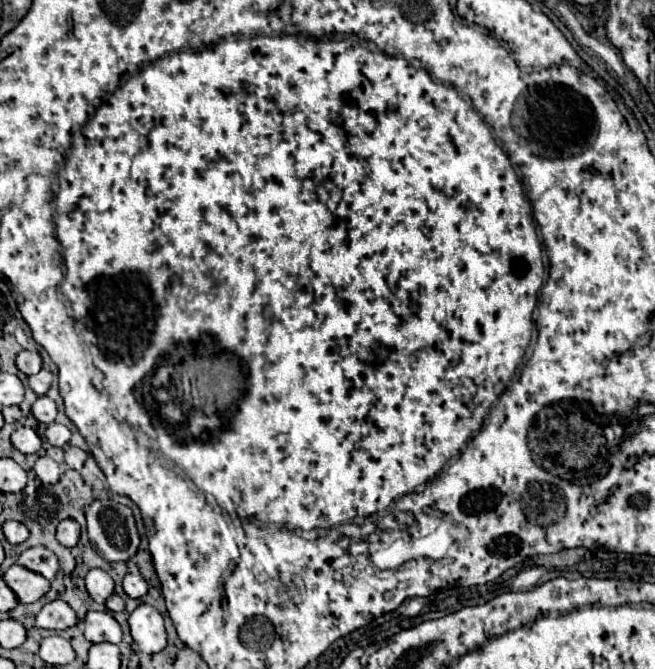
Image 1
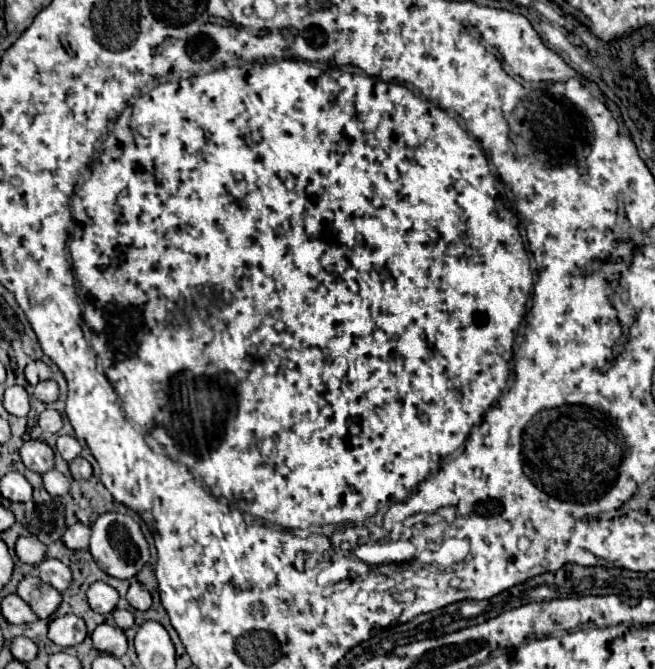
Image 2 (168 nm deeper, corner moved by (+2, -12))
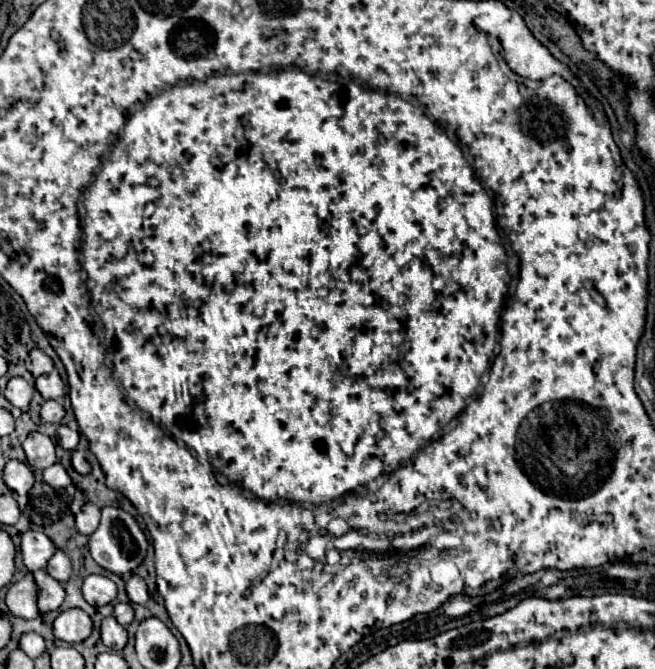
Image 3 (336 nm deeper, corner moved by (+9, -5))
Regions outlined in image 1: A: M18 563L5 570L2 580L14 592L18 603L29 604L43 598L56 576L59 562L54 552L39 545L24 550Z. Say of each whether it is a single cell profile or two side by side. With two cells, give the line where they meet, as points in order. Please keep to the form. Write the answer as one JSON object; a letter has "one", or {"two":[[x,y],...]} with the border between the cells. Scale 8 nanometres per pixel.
{"A":{"two":[[17,564],[35,571],[49,581]]}}

